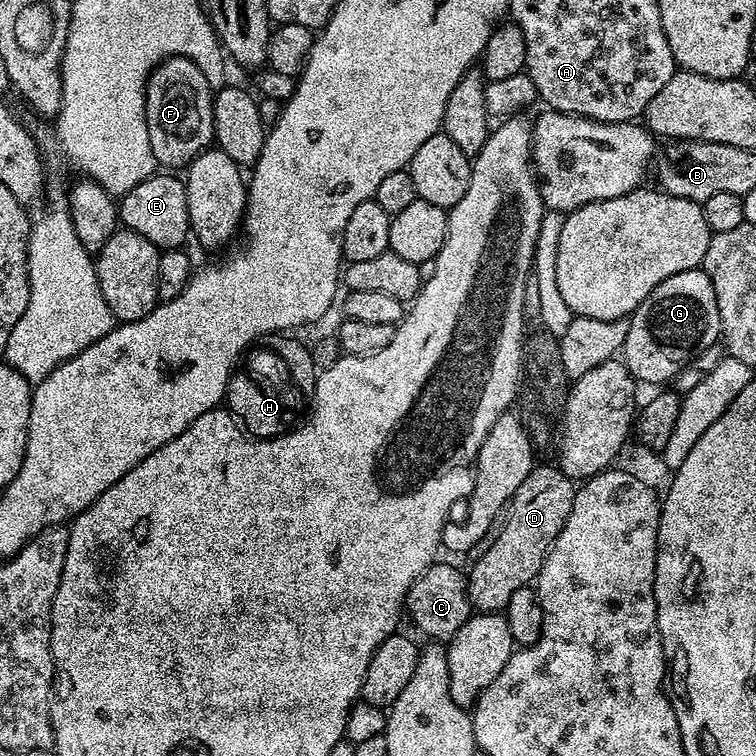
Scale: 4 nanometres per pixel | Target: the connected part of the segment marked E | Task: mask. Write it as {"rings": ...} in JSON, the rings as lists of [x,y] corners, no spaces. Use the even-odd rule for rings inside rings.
{"rings":[[[154,174],[138,182],[134,190],[130,190],[118,200],[121,225],[134,230],[134,234],[142,234],[146,242],[154,242],[154,246],[161,250],[184,248],[187,240],[190,240],[184,180],[176,176],[179,175]]]}

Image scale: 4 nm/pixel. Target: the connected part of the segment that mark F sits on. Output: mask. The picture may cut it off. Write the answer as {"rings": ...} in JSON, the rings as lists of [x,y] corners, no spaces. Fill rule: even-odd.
{"rings":[[[171,56],[150,74],[144,91],[146,130],[150,134],[150,150],[161,169],[187,169],[195,156],[213,147],[216,138],[213,99],[214,90],[206,82],[206,74],[190,58]]]}

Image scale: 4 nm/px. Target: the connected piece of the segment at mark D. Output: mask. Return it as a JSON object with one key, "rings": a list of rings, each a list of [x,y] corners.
{"rings":[[[548,464],[533,467],[532,472],[518,486],[516,493],[512,495],[506,515],[499,525],[498,531],[491,537],[490,543],[483,549],[484,553],[472,564],[472,572],[467,573],[468,578],[468,600],[472,603],[476,612],[498,612],[503,613],[508,607],[510,597],[514,590],[522,590],[529,587],[535,581],[536,575],[542,570],[544,560],[552,548],[552,543],[558,538],[562,526],[566,526],[566,518],[570,518],[574,498],[576,497],[577,485],[559,467]]]}

